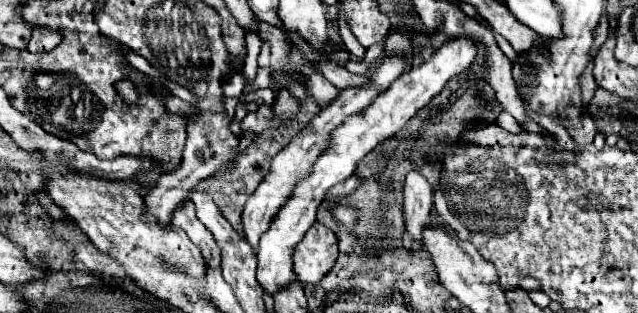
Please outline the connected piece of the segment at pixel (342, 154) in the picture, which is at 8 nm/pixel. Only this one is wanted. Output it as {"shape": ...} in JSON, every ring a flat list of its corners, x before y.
{"shape":[[461,35,461,37,449,39,429,57,429,61,423,61,421,65,411,67,409,71,399,75,391,83,391,87,385,93,381,93,371,105,367,105,363,111,355,115,349,115,339,127,333,129,329,137,329,145,317,157,311,173,305,179,301,179,299,185,295,185,295,189,291,191,291,197,283,203,283,209,279,209,279,213,271,221,271,227,267,229,267,233,263,233,259,241,257,281,267,293,271,295,277,293,283,285,287,285,287,281,291,281,291,277,295,277,293,273,295,245,303,239,307,229,315,223,315,213,317,213,317,207,325,199,325,191,333,187,335,183,341,183,347,177,351,177,357,169,357,163,367,153,371,153,383,141,395,137,397,131,403,129,405,123,417,115,419,109,427,107,429,101,437,93,441,93,441,89,445,87,449,79,453,79,459,73,469,71,475,57,477,57,477,43,473,37]]}

